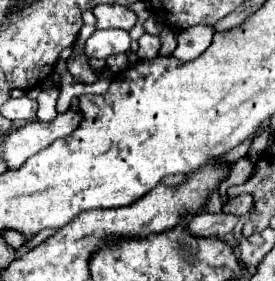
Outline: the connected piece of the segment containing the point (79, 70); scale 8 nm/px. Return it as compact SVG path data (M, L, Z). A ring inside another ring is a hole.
M84 52L76 58L68 58L68 70L70 70L74 80L80 80L84 84L94 84L96 78L98 78L94 74L94 70L88 66L88 58L84 56Z

